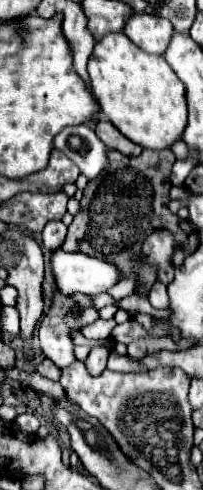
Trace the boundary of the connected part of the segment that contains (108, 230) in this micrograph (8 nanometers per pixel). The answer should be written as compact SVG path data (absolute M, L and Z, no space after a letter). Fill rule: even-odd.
M109 149L107 159L109 163L105 171L97 179L93 179L83 191L81 211L69 225L63 251L77 251L113 263L119 269L119 279L125 279L134 272L137 275L135 293L147 297L157 280L156 268L133 259L133 255L139 253L141 243L155 229L169 229L173 235L181 233L179 217L167 209L171 189L169 175L175 163L175 155L169 149L145 149L139 157L127 157L119 151ZM107 241L113 249L107 249Z

